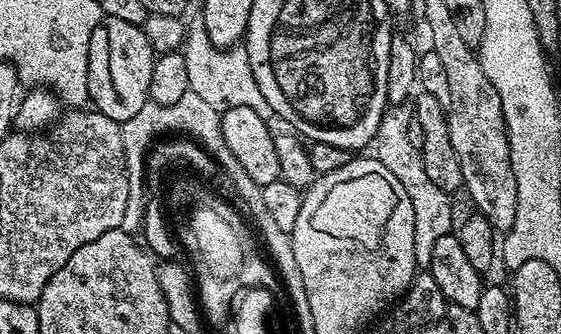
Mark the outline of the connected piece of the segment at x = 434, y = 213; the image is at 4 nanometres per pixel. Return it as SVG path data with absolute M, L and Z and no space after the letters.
M410 102L389 105L385 110L383 119L380 121L379 131L374 137L373 143L374 146L377 145L377 150L375 150L377 160L383 163L395 179L398 179L411 201L415 216L415 259L418 268L427 269L431 263L431 252L432 248L435 247L436 240L452 232L455 222L453 223L452 196L431 182L427 171L424 170L421 150L410 145L408 140L407 130L414 115L415 109Z

